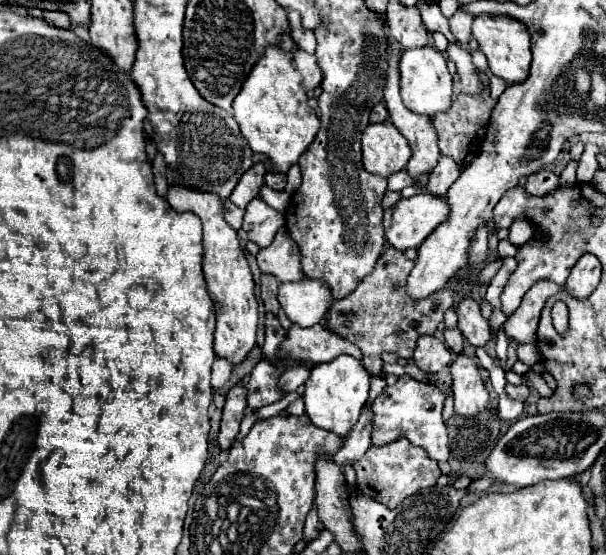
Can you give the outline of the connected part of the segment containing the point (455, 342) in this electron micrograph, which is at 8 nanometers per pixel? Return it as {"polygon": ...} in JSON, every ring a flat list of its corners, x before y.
{"polygon":[[456,328,454,330,444,330,444,338,446,338,446,346,460,354,462,352,462,344,464,344,464,338,462,338,462,332,458,332]]}

